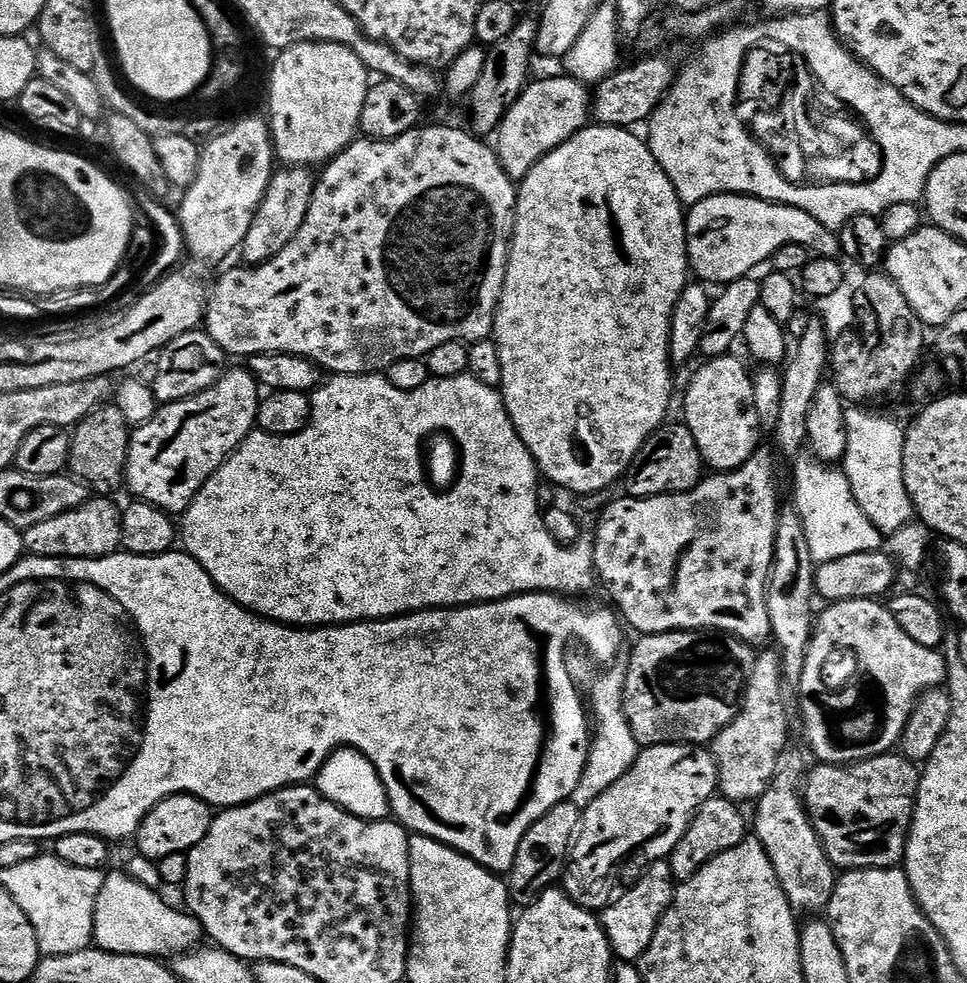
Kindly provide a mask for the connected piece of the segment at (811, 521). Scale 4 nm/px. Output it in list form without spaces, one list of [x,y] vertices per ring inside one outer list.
[[[808,450],[801,451],[793,464],[796,464],[792,468],[796,475],[794,507],[806,530],[806,542],[810,545],[813,565],[834,562],[849,554],[881,551],[882,533],[858,506],[851,492],[850,482],[839,467],[817,460]]]

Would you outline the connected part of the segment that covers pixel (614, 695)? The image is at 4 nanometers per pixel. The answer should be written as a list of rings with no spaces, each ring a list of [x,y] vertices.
[[[615,661],[590,688],[590,712],[593,718],[594,733],[592,747],[589,749],[586,770],[575,787],[571,803],[582,810],[588,808],[589,803],[605,792],[611,784],[616,782],[634,764],[640,751],[633,731],[630,730],[628,719],[625,716],[624,692],[625,680],[628,673],[627,661]]]

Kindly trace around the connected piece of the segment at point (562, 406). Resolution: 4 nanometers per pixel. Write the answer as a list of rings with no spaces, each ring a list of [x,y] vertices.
[[[597,122],[593,123],[591,126],[585,126],[582,131],[574,133],[566,142],[562,142],[562,146],[550,150],[550,154],[546,154],[542,157],[541,160],[524,175],[523,180],[519,181],[516,194],[516,225],[512,231],[512,249],[508,252],[506,282],[502,286],[502,294],[500,295],[498,306],[496,307],[496,321],[492,327],[492,336],[498,346],[498,358],[502,358],[502,382],[500,383],[498,391],[500,395],[504,397],[506,410],[510,414],[510,418],[522,438],[522,442],[532,452],[532,457],[536,460],[537,469],[539,469],[547,479],[549,476],[554,483],[561,484],[568,492],[600,492],[603,488],[610,487],[619,476],[621,479],[621,477],[627,473],[628,467],[634,462],[636,455],[642,450],[644,443],[655,434],[661,424],[665,423],[667,416],[664,415],[667,414],[668,407],[672,404],[672,371],[674,371],[674,365],[668,353],[668,347],[670,346],[670,322],[674,314],[674,306],[682,294],[684,285],[689,283],[690,280],[686,230],[684,229],[686,208],[685,205],[680,203],[680,199],[674,190],[674,186],[670,182],[670,178],[664,173],[662,166],[658,166],[658,162],[654,158],[654,154],[651,150],[648,149],[647,143],[645,143],[641,137],[639,140],[634,133],[636,132],[628,128],[608,127]]]

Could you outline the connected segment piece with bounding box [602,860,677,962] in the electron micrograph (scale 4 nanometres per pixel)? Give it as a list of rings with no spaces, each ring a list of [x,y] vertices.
[[[667,860],[649,864],[643,872],[644,877],[633,888],[626,889],[624,893],[621,891],[602,912],[604,933],[612,947],[613,957],[620,962],[639,961],[640,955],[650,946],[658,930],[658,922],[672,905],[672,896],[676,893],[677,881],[672,878]]]

